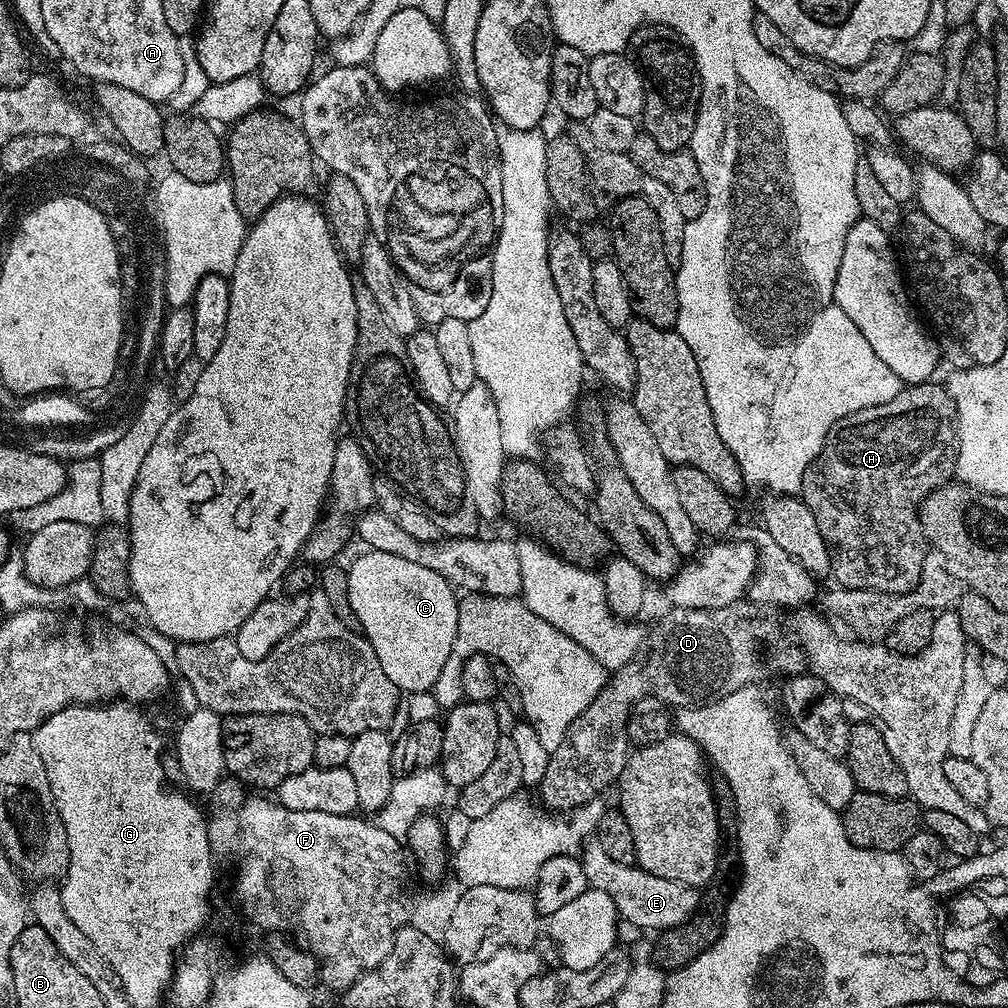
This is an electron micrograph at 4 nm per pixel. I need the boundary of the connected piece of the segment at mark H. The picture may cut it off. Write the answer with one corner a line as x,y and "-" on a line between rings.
925,382
901,387
900,392
894,398
890,398
890,402
882,402
882,406
870,406
866,410
858,410
854,414
839,420
830,430
818,458
814,458
814,462
810,462
806,474
802,474
799,495
802,497
804,505
810,510
810,514
814,514
814,522
818,522
818,530
828,547
830,572
831,575
836,575
837,581
835,583
839,587
884,591
886,594
902,595
904,592
911,591
919,582
923,560
929,555
930,548
924,538
918,511
921,501
920,492
924,492
924,484
916,484
916,476
920,476
920,472
924,472
924,468
928,468
928,464
947,457
957,443
956,407
950,398
947,387
943,383
936,383

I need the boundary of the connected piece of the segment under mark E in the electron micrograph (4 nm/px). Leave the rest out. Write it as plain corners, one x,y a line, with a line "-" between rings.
595,838
589,839
583,845
578,856
582,870
586,870
588,887
602,890
614,901
617,917
636,928
649,928
652,934
659,934
667,928
676,928
691,920
701,907
701,893
688,884
683,884
670,878
658,878
636,864
614,862
614,858
606,855
606,850
598,846

